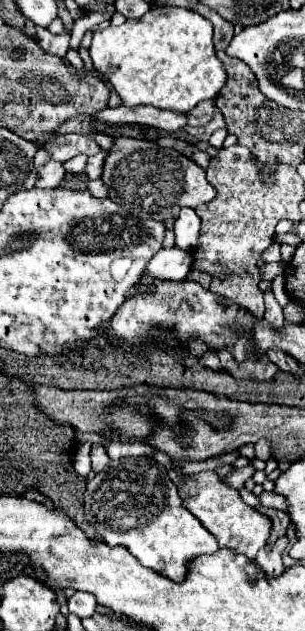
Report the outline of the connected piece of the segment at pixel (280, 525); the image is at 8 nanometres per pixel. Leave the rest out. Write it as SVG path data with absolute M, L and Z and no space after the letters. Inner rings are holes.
M259 506L257 508L259 512L263 512L263 514L267 514L271 520L273 520L273 528L271 528L271 536L269 536L269 544L275 544L277 542L277 538L281 538L281 536L285 536L285 532L287 532L287 528L289 528L289 514L287 512L283 512L283 510L275 510L275 508L265 508L265 506Z

